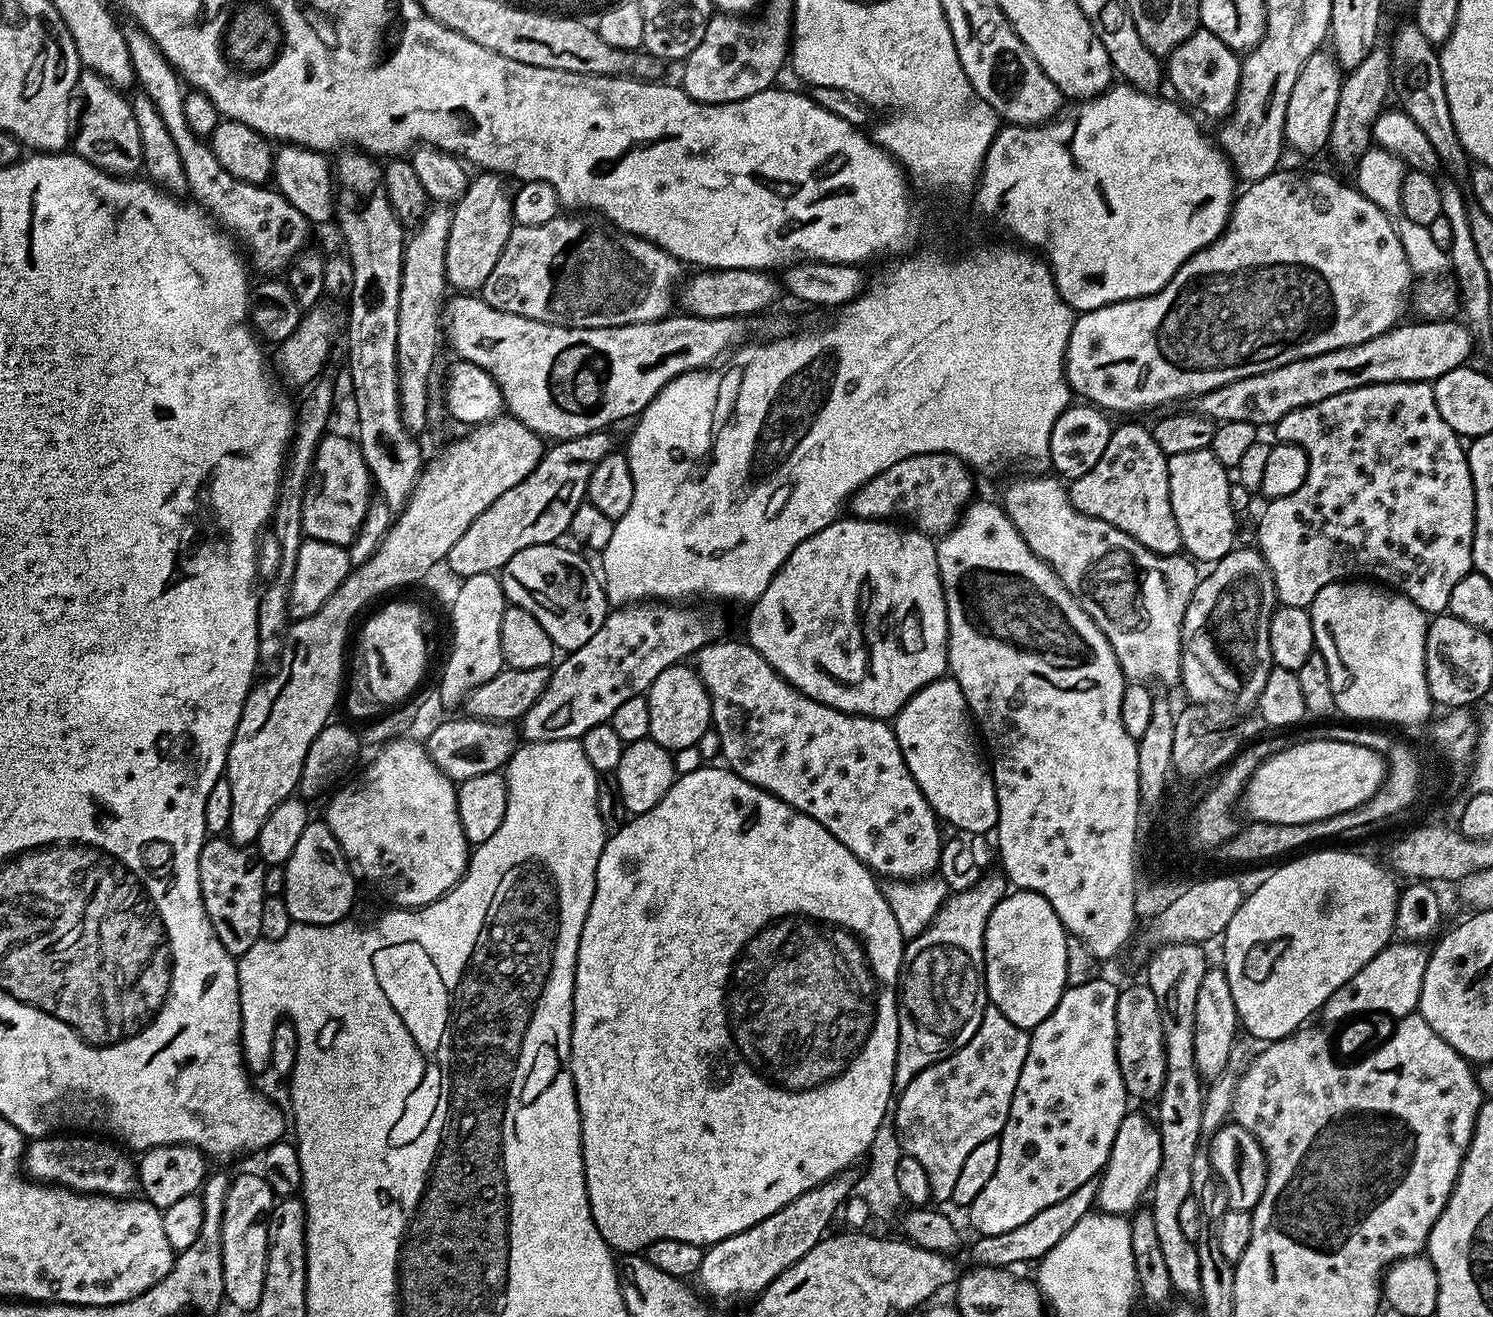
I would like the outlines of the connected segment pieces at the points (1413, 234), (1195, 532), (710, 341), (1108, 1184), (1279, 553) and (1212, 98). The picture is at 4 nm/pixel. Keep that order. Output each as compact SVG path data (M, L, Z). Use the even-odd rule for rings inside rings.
M1371 147L1366 154L1354 165L1356 172L1355 187L1359 188L1362 195L1370 198L1374 206L1378 206L1390 217L1395 218L1396 233L1402 242L1402 250L1406 250L1406 262L1411 266L1413 273L1420 278L1432 278L1438 273L1447 273L1450 268L1450 256L1445 249L1440 248L1434 241L1426 238L1426 229L1410 222L1400 210L1400 191L1406 167L1403 161L1399 160L1394 154L1390 154L1384 148Z
M1211 448L1190 450L1187 454L1174 454L1168 457L1168 485L1170 486L1170 506L1174 510L1174 522L1178 522L1180 547L1193 561L1211 566L1220 560L1227 552L1237 547L1236 540L1236 513L1230 506L1230 479L1229 469L1214 458Z
M476 294L453 296L453 300L451 297L446 304L446 336L452 339L452 348L457 352L455 355L489 372L504 395L505 409L530 430L552 442L573 440L591 432L611 429L611 424L627 416L639 417L645 406L660 393L662 386L687 372L715 365L723 352L731 353L749 339L749 321L738 316L702 318L669 314L663 320L630 326L567 328L503 312Z
M1129 1112L1115 1134L1111 1154L1097 1183L1097 1207L1106 1213L1129 1215L1141 1205L1156 1180L1162 1160L1161 1134L1155 1123L1142 1114Z
M1416 380L1392 384L1367 384L1361 388L1346 390L1342 394L1322 398L1322 402L1290 410L1275 424L1274 432L1277 441L1296 444L1308 456L1306 482L1302 482L1302 486L1298 486L1294 494L1286 494L1286 498L1268 500L1265 503L1264 513L1260 516L1260 525L1256 528L1255 543L1272 571L1277 601L1285 608L1311 609L1314 598L1318 598L1318 590L1322 590L1322 586L1330 586L1335 580L1371 578L1410 598L1410 602L1414 602L1425 614L1443 613L1450 602L1450 594L1454 594L1454 586L1458 586L1458 582L1462 582L1462 578L1466 578L1466 574L1473 571L1472 539L1476 521L1476 503L1468 454L1458 446L1456 431L1446 423L1442 414L1438 414L1438 402L1434 402L1432 384Z
M1201 26L1166 57L1166 80L1172 83L1173 90L1177 92L1175 95L1197 113L1224 118L1236 105L1241 63L1241 57L1226 46L1222 38L1210 34L1210 30Z

